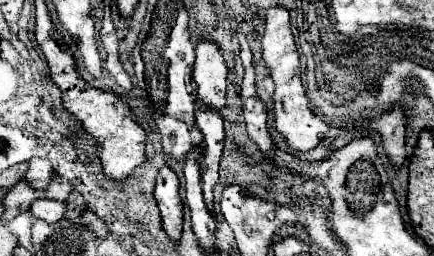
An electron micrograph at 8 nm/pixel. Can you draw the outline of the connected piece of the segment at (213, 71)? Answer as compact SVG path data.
M198 40L194 78L198 84L198 106L212 106L214 110L224 108L226 96L226 62L214 40Z

